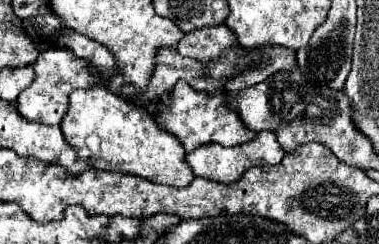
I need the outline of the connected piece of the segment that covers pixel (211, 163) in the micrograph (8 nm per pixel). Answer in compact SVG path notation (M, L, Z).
M259 131L251 141L243 143L243 145L235 145L235 147L223 147L223 145L217 145L217 143L209 143L209 145L201 145L193 151L189 151L185 155L185 161L193 167L195 175L199 177L205 177L209 181L221 181L221 183L233 183L237 181L249 167L255 167L255 165L273 165L273 163L279 163L283 159L285 151L283 147L279 145L277 137L271 133L271 131Z

